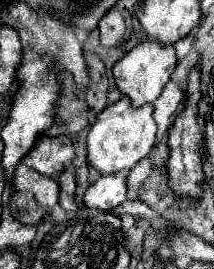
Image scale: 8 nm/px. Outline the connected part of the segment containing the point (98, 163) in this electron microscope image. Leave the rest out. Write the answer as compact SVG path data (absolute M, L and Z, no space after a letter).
M120 98L114 104L108 104L92 124L86 140L88 164L100 174L118 174L130 172L136 162L146 158L156 140L156 120L152 118L152 104L142 108L132 108L128 98Z

